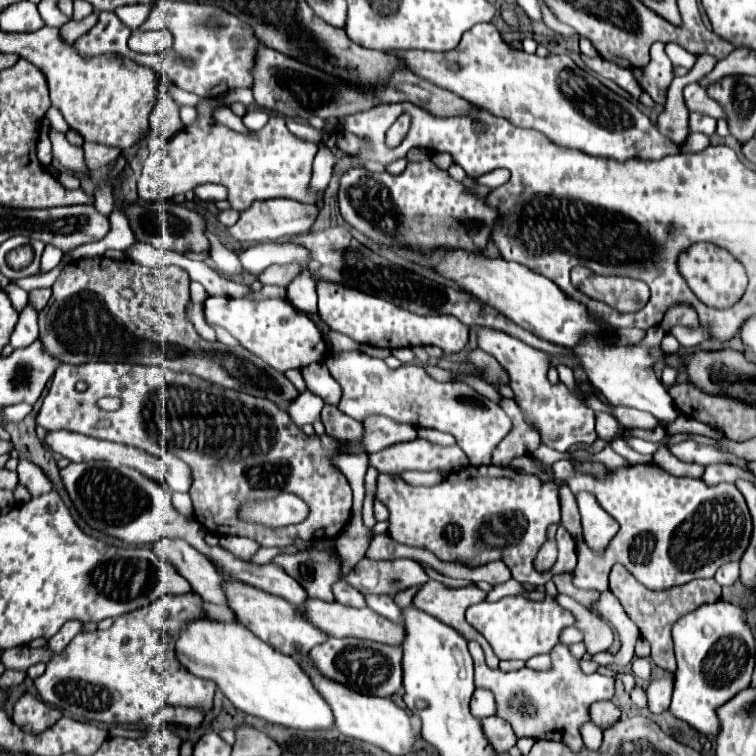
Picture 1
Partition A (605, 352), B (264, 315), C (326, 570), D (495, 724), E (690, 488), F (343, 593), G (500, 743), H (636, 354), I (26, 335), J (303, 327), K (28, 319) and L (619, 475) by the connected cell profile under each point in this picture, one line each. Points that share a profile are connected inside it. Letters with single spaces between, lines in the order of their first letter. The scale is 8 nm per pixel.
A H
B J
C
D G
E L
F
I K

